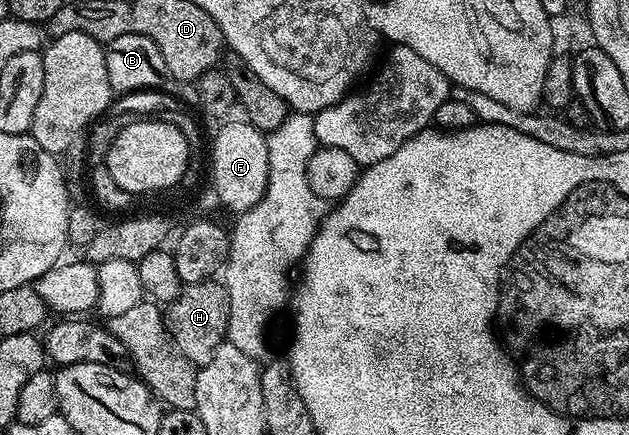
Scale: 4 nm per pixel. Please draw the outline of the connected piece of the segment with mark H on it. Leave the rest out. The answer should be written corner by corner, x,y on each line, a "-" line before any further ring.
218,279
203,280
200,284
188,284
176,300
165,308
167,329
173,342
189,358
189,362
202,366
213,358
219,345
224,343
229,326
229,294

